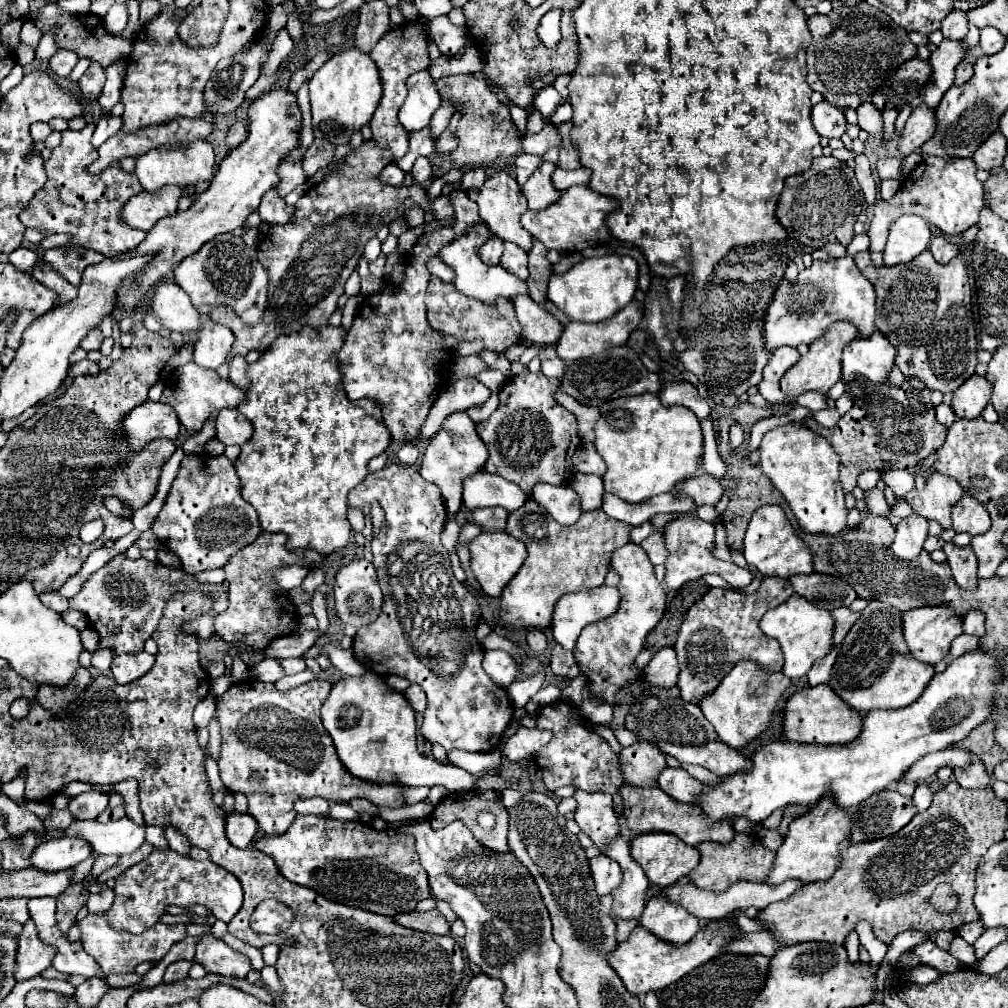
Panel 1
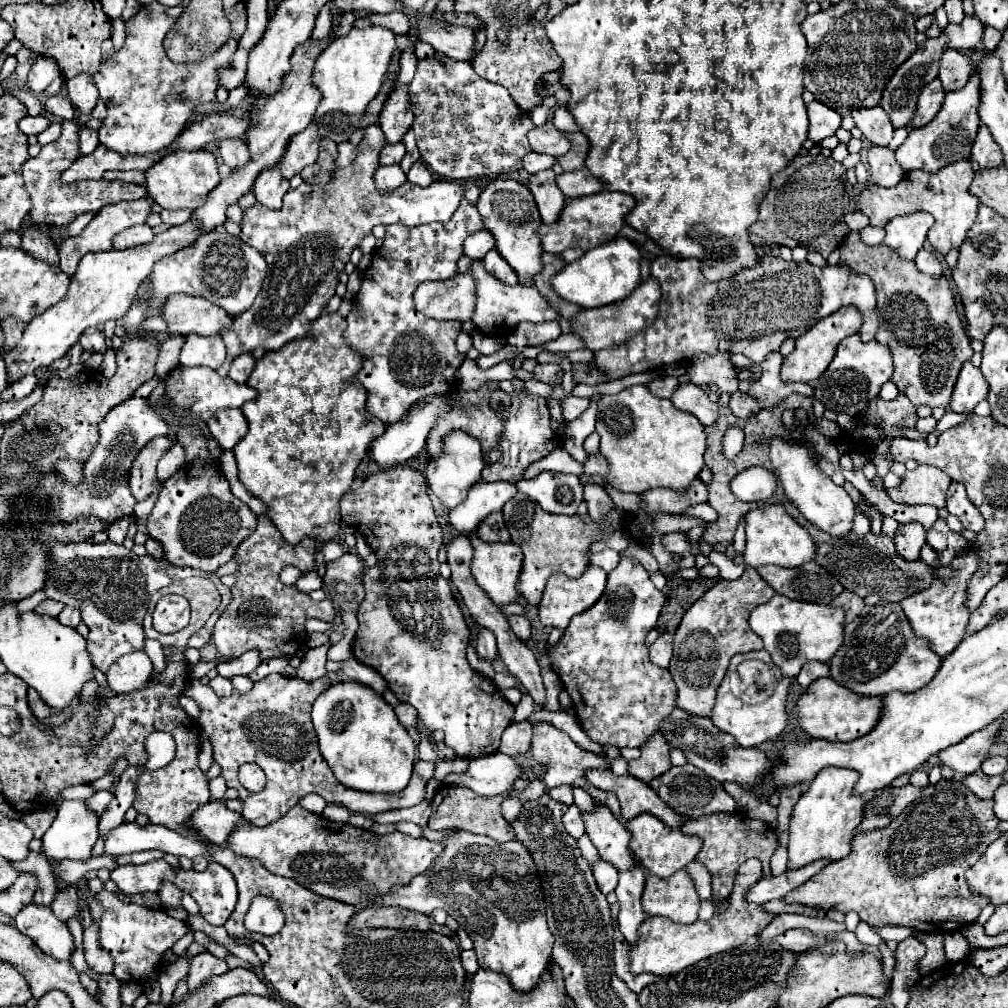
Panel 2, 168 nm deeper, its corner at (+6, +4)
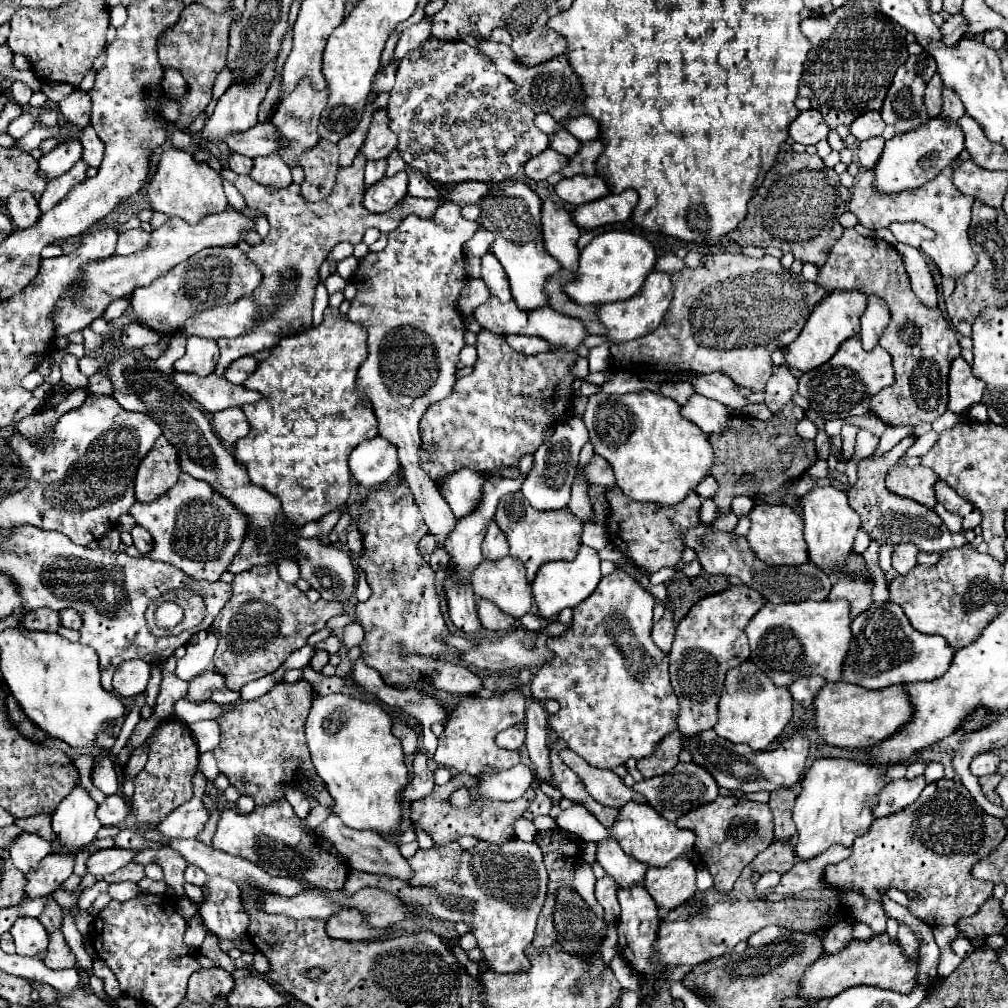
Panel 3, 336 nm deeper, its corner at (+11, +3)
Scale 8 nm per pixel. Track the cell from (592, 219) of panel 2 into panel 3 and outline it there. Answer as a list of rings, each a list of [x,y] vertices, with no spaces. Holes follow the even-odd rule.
[[[627,189],[619,195],[611,193],[603,199],[585,203],[581,207],[575,209],[575,223],[583,229],[593,229],[593,227],[601,227],[607,223],[621,223],[627,221],[633,213],[633,207],[637,205],[637,191],[635,189]]]

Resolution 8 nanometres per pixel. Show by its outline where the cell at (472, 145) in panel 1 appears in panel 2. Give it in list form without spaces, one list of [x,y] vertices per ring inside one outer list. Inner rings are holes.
[[[438,52],[432,58],[420,60],[416,66],[416,74],[410,82],[410,98],[416,104],[414,108],[416,120],[412,128],[416,132],[416,144],[420,148],[422,160],[440,176],[454,180],[488,178],[488,176],[494,178],[502,172],[516,168],[520,160],[530,152],[530,144],[526,140],[528,130],[534,128],[530,114],[516,106],[506,88],[482,80],[472,70],[470,62],[458,62]]]

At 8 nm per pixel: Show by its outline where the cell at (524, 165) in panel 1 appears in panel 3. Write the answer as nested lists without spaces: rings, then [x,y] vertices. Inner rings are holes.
[[[545,149],[541,155],[529,159],[529,163],[525,163],[525,175],[533,181],[543,181],[549,175],[561,171],[565,167],[565,163],[569,163],[567,155],[559,155],[553,149]]]

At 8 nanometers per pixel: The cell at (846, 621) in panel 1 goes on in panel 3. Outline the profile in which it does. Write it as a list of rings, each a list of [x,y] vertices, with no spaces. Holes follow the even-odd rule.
[[[839,577],[839,581],[833,585],[829,593],[829,599],[847,599],[851,603],[851,617],[855,619],[861,611],[865,611],[873,603],[871,589],[873,589],[871,581]]]

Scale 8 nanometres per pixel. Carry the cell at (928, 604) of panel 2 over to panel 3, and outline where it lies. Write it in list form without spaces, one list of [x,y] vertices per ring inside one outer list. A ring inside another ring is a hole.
[[[969,543],[941,553],[935,565],[917,565],[909,575],[897,575],[889,583],[891,601],[901,605],[911,625],[921,633],[941,635],[953,649],[973,643],[985,625],[993,621],[999,607],[1005,605],[1003,563],[991,555],[981,555]]]

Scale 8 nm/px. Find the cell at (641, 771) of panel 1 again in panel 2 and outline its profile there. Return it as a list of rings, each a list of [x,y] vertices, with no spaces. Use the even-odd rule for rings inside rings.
[[[660,732],[650,736],[646,740],[646,746],[640,748],[640,752],[640,758],[628,762],[628,774],[636,776],[642,782],[650,782],[652,778],[670,770],[670,744]]]

